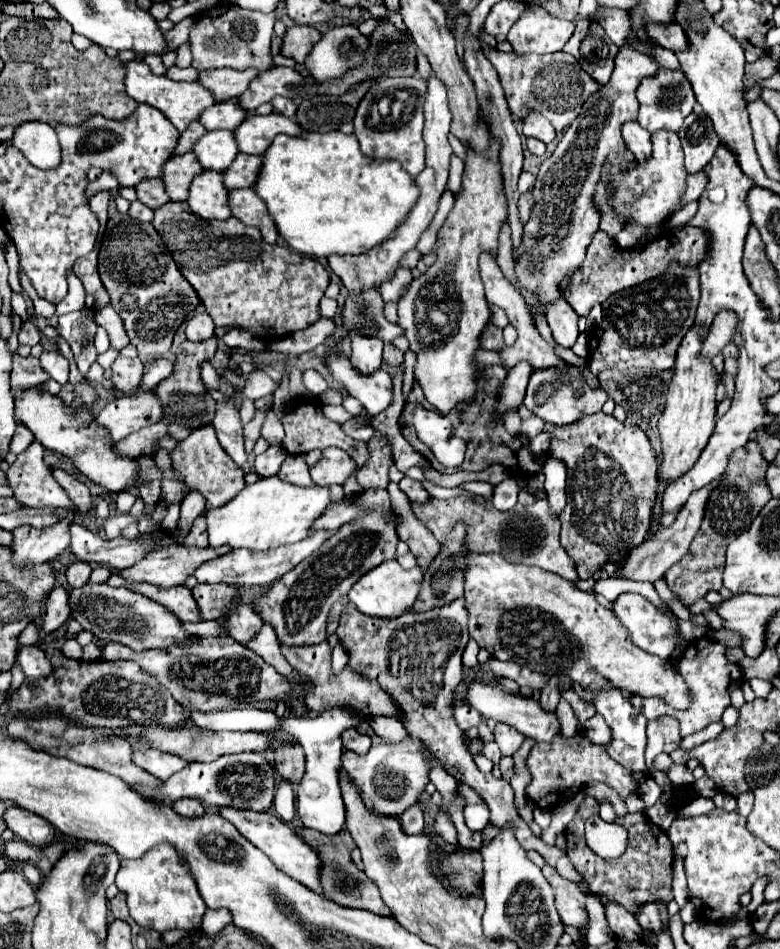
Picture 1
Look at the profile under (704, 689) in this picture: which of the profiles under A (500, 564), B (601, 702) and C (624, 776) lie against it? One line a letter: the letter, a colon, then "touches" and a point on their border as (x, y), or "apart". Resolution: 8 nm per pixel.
A: touches (663, 698)
B: touches (635, 708)
C: apart

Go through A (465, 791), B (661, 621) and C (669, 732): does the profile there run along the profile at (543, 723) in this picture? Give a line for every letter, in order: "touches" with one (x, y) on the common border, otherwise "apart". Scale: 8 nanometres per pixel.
A: apart
B: apart
C: apart

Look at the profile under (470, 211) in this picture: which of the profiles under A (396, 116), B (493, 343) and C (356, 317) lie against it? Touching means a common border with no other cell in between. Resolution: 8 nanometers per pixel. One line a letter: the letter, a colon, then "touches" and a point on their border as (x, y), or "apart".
A: apart
B: touches (479, 335)
C: touches (402, 328)

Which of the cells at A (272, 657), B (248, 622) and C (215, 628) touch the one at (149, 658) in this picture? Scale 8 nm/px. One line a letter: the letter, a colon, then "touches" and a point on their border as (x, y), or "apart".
A: touches (268, 662)
B: touches (235, 640)
C: touches (208, 636)

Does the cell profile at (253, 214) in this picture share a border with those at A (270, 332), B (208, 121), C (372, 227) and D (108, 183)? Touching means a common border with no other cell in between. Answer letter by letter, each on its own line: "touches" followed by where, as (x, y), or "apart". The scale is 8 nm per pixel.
A: touches (255, 227)
B: apart
C: touches (267, 212)
D: apart

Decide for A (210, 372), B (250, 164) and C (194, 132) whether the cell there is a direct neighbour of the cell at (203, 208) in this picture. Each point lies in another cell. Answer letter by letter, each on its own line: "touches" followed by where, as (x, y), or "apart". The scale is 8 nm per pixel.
A: apart
B: touches (222, 181)
C: apart

